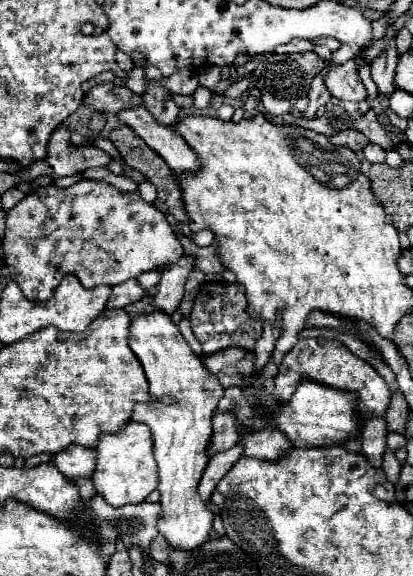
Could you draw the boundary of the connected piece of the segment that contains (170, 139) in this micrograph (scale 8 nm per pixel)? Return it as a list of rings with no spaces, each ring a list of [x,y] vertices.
[[[138,106],[134,110],[124,110],[118,118],[142,136],[142,140],[146,140],[148,146],[156,150],[176,174],[200,170],[200,160],[186,140],[174,128],[162,126],[146,108]]]

